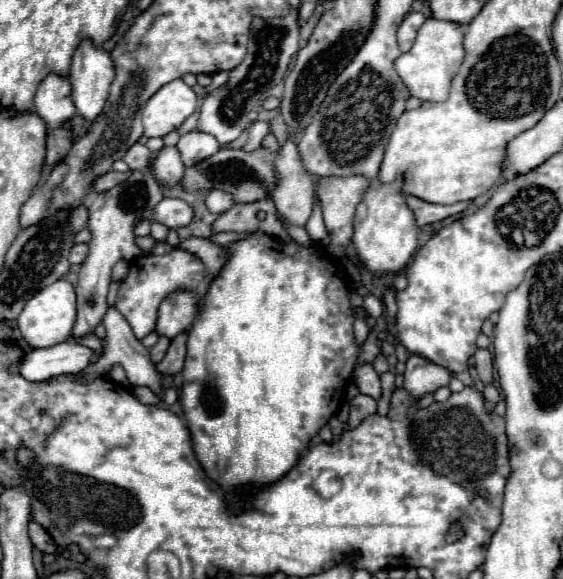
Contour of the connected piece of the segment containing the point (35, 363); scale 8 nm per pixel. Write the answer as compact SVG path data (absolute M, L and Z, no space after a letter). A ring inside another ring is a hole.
M72 340L50 348L38 348L24 358L20 374L30 382L42 382L60 374L76 374L90 364L90 354L90 348Z

